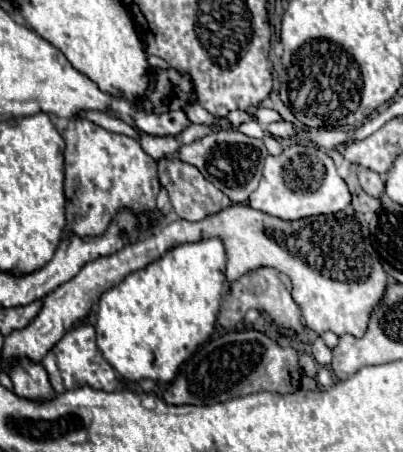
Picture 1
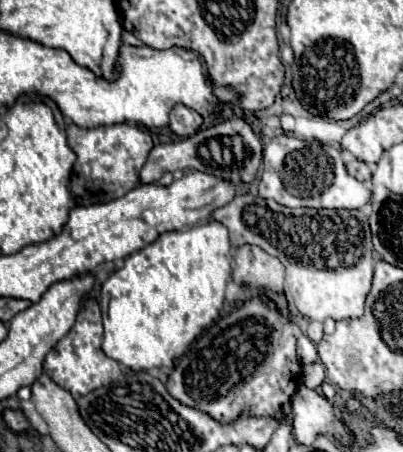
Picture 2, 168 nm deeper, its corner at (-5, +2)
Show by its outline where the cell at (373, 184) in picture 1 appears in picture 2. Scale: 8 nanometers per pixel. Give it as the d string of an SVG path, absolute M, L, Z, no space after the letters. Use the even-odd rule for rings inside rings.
M353 160L353 162L347 162L347 172L359 180L369 180L371 178L371 170L365 166L365 162L359 162L359 160Z

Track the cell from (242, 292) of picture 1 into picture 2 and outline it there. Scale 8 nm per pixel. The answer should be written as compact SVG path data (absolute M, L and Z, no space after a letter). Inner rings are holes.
M239 246L233 252L235 258L235 268L233 268L233 280L237 284L247 284L251 288L271 288L275 292L283 290L285 282L285 270L283 264L267 254L259 246Z

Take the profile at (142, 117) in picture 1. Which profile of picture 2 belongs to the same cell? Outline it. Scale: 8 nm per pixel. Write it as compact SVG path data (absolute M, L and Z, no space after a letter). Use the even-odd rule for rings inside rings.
M183 104L175 106L175 108L171 110L169 118L171 118L169 128L171 128L175 134L179 134L179 136L191 136L191 134L195 134L195 132L201 128L201 124L203 124L201 114L197 114L195 110L189 110L189 108L183 106Z

